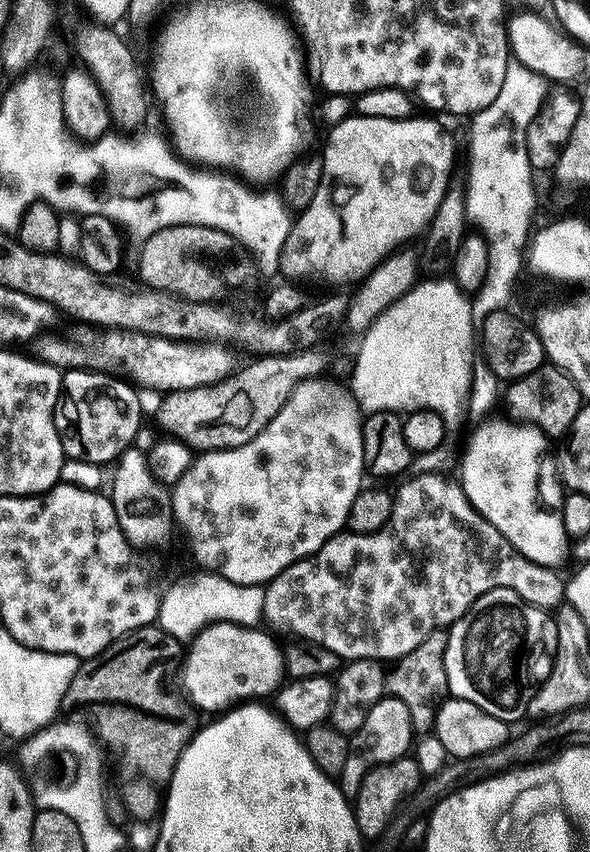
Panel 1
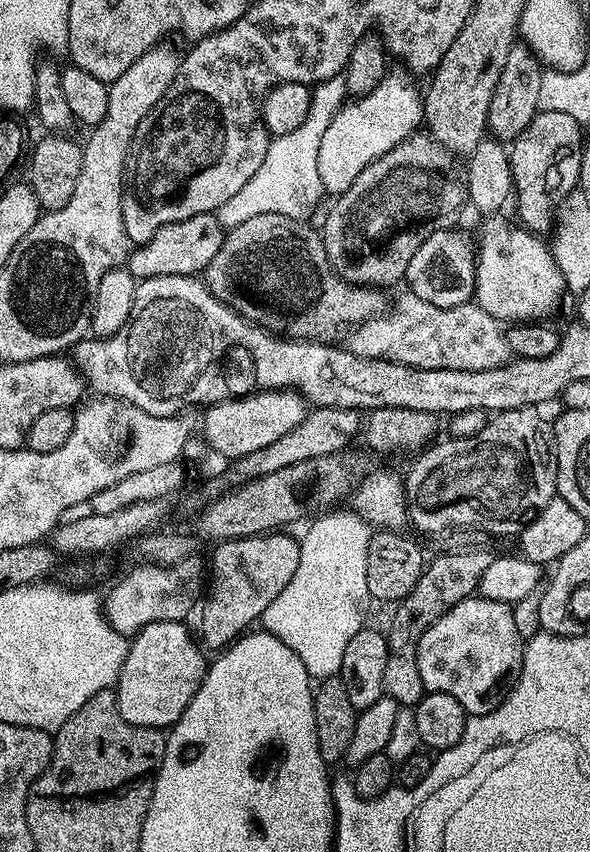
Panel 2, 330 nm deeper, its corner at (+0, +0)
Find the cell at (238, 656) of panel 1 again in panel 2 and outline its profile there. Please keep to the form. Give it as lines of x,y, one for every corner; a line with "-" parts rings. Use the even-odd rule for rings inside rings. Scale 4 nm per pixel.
154,622
131,637
126,662
114,685
118,710
126,722
143,728
171,729
190,706
204,681
205,649
188,633
187,623

